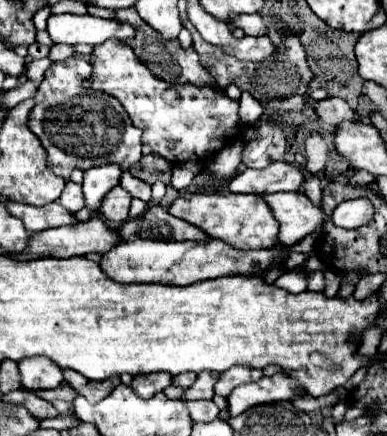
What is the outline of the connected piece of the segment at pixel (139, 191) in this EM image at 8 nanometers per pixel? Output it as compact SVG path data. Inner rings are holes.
M128 171L122 175L122 181L120 181L120 187L124 187L132 197L138 197L142 201L150 201L150 185L136 179L134 175L130 175Z

